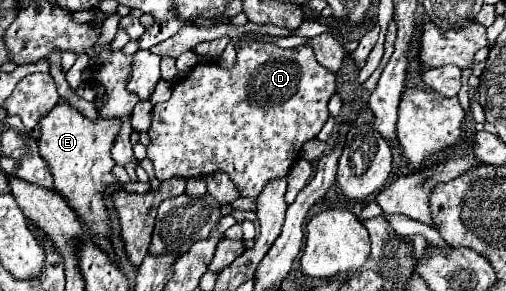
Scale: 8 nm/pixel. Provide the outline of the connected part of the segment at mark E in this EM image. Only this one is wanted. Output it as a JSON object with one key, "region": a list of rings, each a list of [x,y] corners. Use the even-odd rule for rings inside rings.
{"region":[[[58,103],[54,105],[44,117],[38,121],[40,137],[38,147],[40,155],[48,163],[56,191],[68,199],[70,207],[80,213],[80,217],[88,223],[88,227],[94,233],[96,245],[100,245],[108,255],[112,253],[110,243],[106,239],[108,235],[108,213],[102,203],[102,191],[116,183],[116,177],[112,177],[114,159],[110,155],[112,143],[116,141],[116,131],[120,131],[120,119],[88,119],[82,115],[76,107],[70,103]]]}

